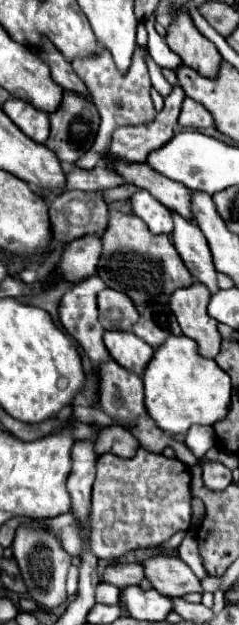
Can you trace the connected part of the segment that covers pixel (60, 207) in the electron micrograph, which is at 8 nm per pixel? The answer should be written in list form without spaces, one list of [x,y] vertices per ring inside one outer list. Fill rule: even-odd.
[[[65,191],[49,203],[53,241],[73,241],[83,235],[101,235],[107,229],[109,209],[101,193]]]

